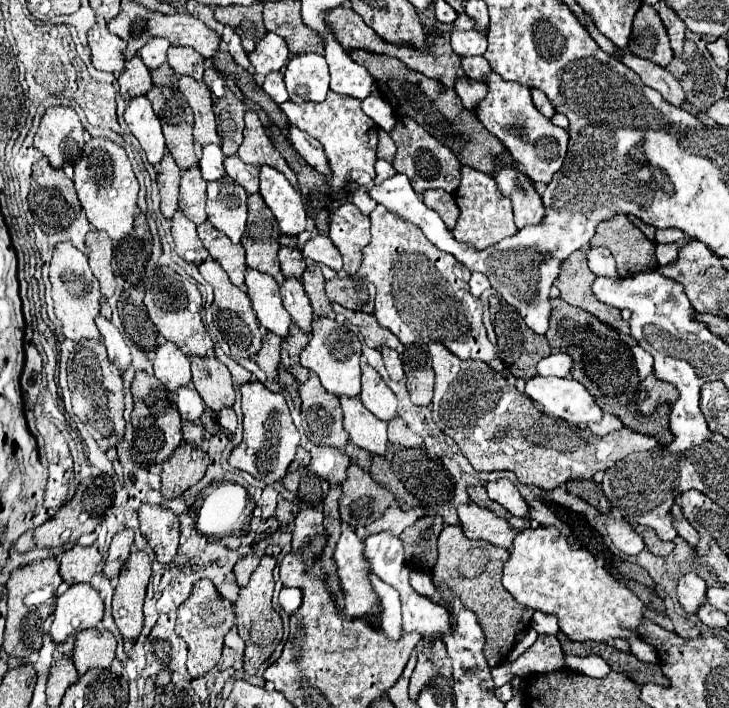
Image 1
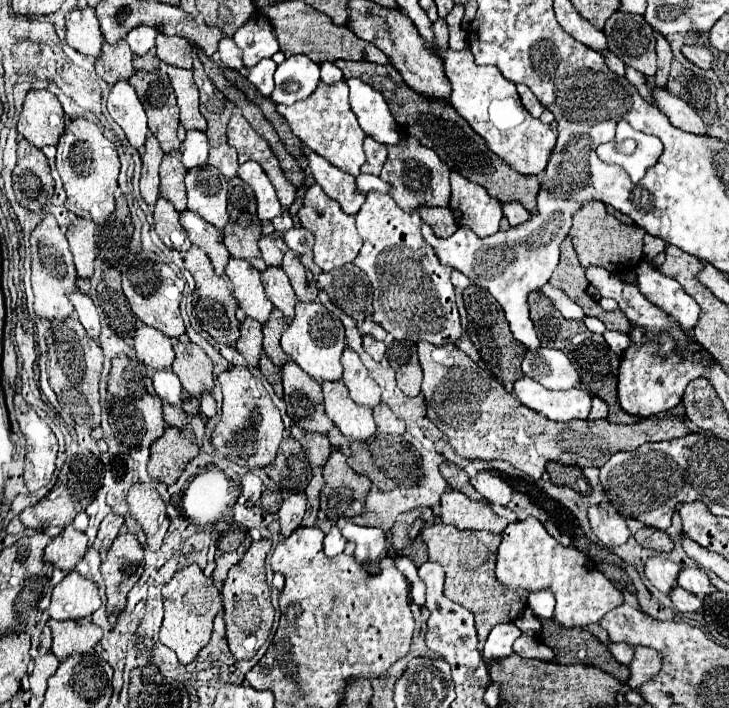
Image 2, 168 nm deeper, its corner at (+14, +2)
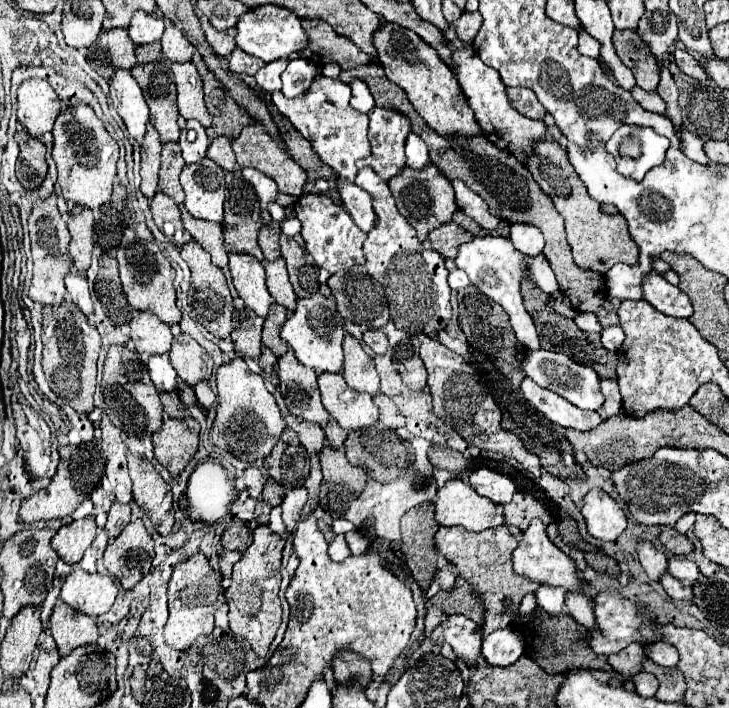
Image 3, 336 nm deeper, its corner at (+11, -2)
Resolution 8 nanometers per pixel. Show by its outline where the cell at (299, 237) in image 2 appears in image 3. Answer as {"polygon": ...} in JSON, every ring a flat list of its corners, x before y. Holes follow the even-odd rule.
{"polygon":[[286,218,282,222,282,232,288,236,288,238,294,238,300,234,300,220,298,218]]}

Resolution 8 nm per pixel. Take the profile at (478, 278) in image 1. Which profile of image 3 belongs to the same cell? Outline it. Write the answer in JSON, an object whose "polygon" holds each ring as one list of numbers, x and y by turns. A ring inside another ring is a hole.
{"polygon":[[454,268,454,270,450,270,448,284,450,284,450,288,452,288,452,290,460,290,460,288,468,286,468,284,470,284,470,280,468,280,468,276,466,276,466,272,464,272,464,270]]}

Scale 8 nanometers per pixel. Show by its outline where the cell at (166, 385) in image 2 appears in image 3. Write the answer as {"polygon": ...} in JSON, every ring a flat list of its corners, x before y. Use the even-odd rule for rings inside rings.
{"polygon":[[152,356,148,360,148,372,158,392,176,392,178,376,168,360,168,356]]}

